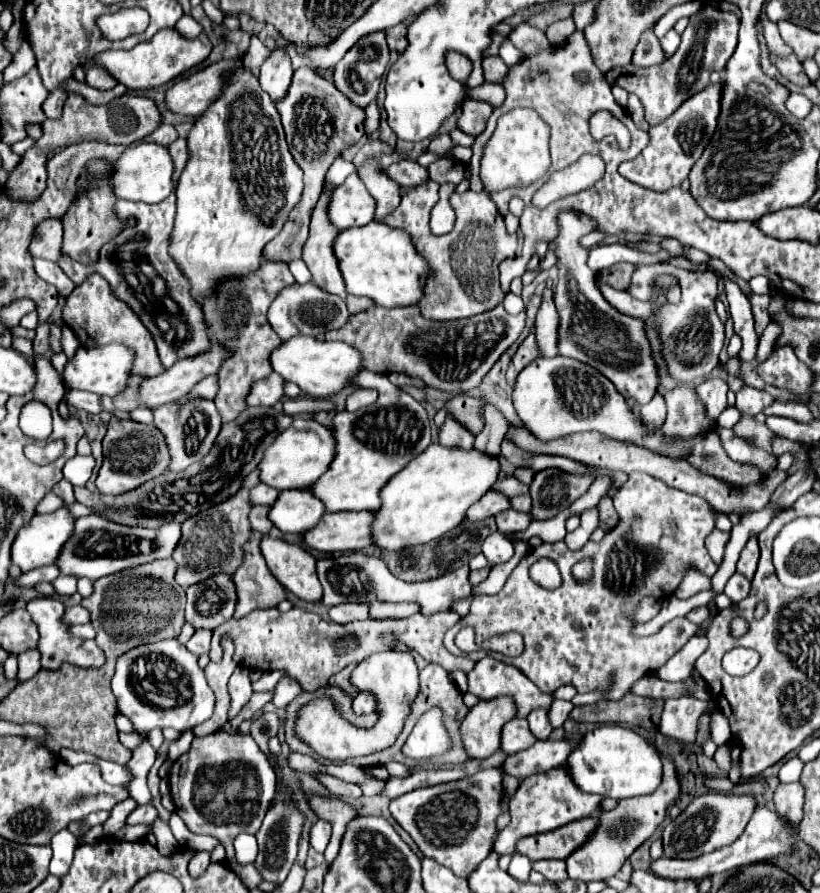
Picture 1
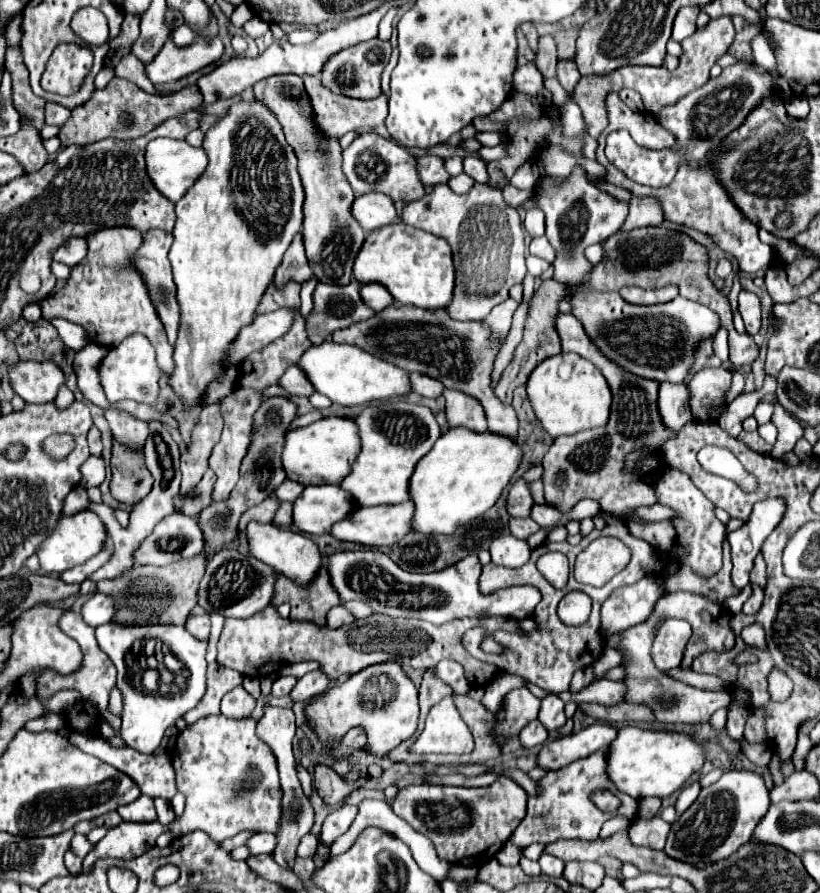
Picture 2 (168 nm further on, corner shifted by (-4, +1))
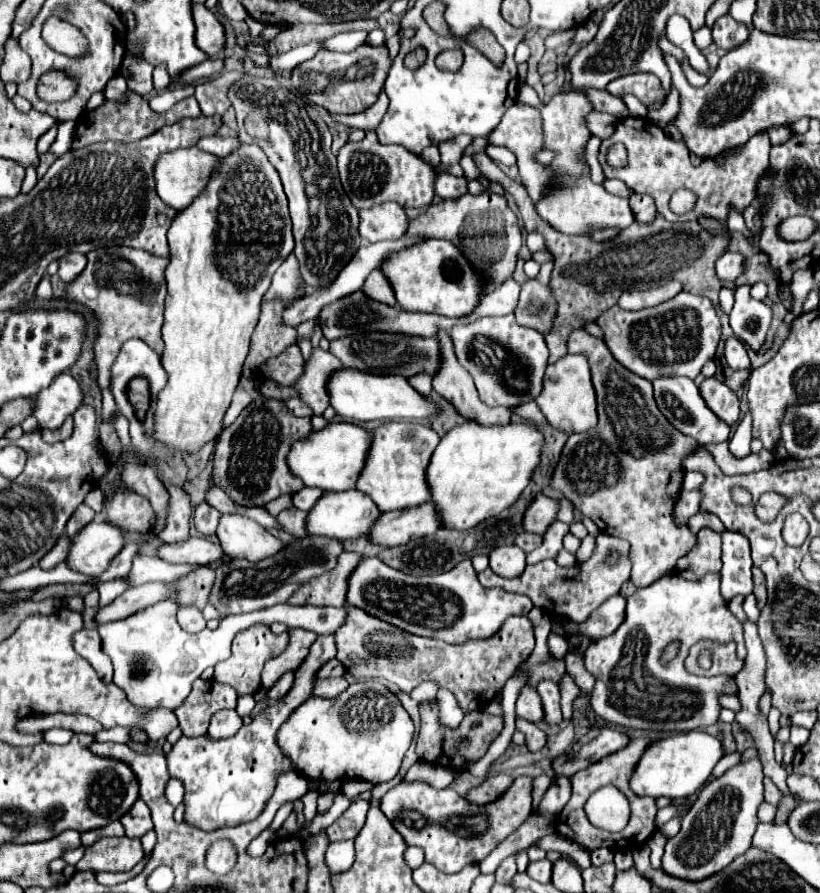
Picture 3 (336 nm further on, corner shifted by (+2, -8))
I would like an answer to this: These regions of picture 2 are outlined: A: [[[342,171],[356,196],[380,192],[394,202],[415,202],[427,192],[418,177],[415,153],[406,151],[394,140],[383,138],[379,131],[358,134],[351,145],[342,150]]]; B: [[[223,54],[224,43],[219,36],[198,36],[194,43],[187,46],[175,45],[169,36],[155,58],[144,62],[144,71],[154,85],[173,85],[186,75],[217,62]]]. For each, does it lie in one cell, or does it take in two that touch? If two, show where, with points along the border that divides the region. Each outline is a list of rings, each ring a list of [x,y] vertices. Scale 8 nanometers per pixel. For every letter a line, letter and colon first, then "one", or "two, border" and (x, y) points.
A: one
B: one

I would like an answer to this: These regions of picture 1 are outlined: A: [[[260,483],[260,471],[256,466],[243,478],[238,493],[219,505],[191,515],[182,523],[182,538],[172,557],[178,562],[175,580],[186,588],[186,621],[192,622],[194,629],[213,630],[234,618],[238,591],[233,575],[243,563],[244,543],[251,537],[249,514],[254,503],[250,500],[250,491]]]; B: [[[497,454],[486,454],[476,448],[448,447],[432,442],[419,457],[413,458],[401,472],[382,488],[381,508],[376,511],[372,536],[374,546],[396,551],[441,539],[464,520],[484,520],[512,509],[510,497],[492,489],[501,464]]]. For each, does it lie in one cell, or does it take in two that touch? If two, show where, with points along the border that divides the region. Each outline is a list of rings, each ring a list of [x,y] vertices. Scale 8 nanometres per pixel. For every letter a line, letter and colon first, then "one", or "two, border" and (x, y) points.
A: two, border (232, 575), (224, 571), (212, 573), (200, 582), (192, 583), (186, 589)
B: two, border (491, 489), (465, 512), (465, 519)

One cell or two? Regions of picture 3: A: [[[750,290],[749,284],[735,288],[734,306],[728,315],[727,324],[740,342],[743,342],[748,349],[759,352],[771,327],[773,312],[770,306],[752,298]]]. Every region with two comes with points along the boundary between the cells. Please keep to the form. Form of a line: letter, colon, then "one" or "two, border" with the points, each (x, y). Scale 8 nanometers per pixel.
A: one

